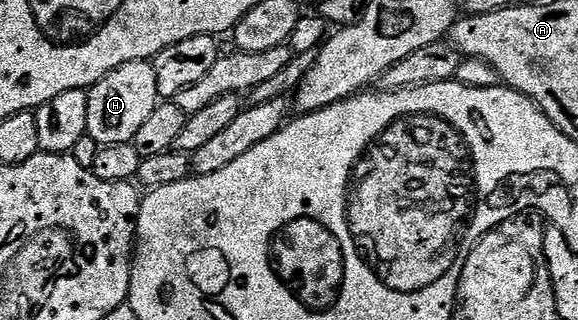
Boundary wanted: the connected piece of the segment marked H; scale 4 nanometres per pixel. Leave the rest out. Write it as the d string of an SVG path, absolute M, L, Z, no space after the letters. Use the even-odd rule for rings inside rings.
M148 60L127 62L111 70L98 84L88 89L87 134L100 146L103 144L128 144L133 141L139 126L151 118L159 97L155 86L155 70Z

